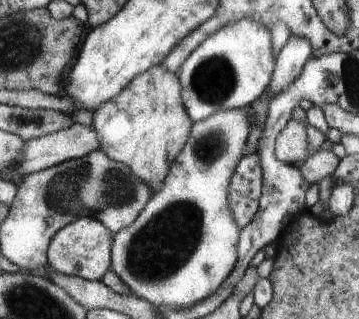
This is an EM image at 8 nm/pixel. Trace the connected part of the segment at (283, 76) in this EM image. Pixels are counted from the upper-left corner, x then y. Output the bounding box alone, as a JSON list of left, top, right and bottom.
[271,35,313,99]

